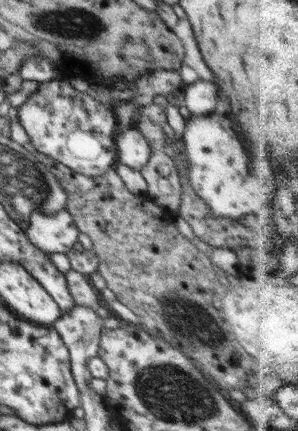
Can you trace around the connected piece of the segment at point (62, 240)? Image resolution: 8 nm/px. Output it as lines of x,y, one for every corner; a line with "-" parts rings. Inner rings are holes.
45,206
41,212
32,213
30,220
24,234
43,253
68,254
81,234
66,208
56,212

